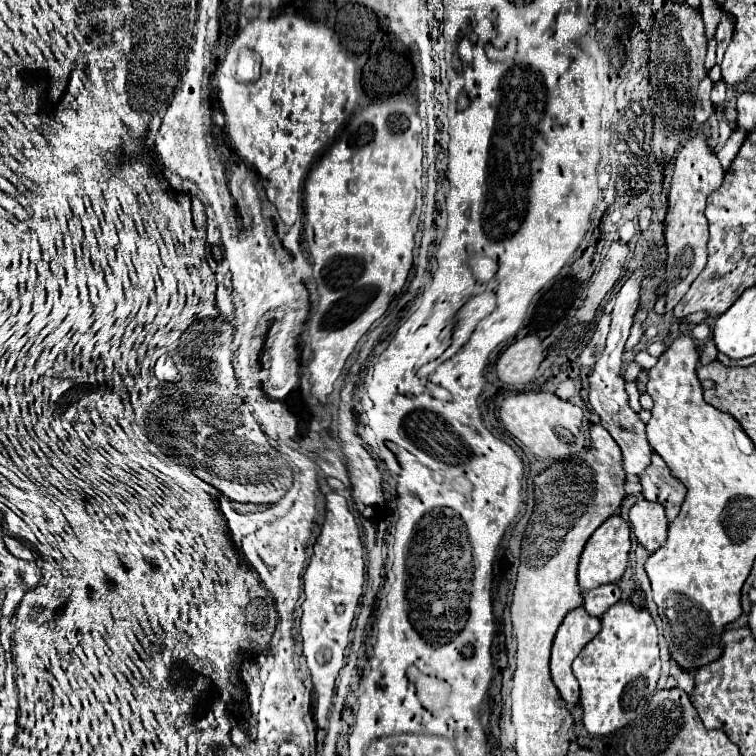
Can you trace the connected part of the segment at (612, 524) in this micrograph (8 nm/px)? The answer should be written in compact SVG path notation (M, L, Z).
M619 515L609 517L587 541L581 561L579 561L579 585L583 589L595 589L605 583L617 583L627 567L627 555L631 549L631 529L627 521L623 521Z

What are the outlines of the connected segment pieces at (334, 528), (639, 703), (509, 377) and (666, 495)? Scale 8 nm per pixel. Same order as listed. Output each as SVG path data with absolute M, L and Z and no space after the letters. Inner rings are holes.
M327 479L333 487L333 493L327 495L327 515L313 547L313 557L303 575L303 617L301 617L301 639L303 639L303 655L307 659L307 667L313 677L315 689L315 719L327 717L333 687L339 669L343 667L345 647L349 643L349 631L355 617L357 601L365 583L365 549L359 539L359 529L349 513L347 501L337 493L343 489L339 479Z
M615 603L601 615L601 631L599 635L583 647L583 651L573 661L573 675L577 677L581 685L581 709L583 709L583 723L585 729L591 735L609 735L621 727L625 727L629 721L633 721L643 707L649 703L657 679L660 677L661 663L659 645L659 633L653 623L653 617L647 609L637 609L631 603Z
M523 337L509 345L497 361L497 375L503 383L525 385L537 375L545 351L539 337Z
M655 453L651 457L651 465L641 473L641 485L643 485L643 497L647 501L661 503L665 507L665 517L672 522L681 509L685 489L679 485L679 481L671 475L669 467L661 461L661 457Z

